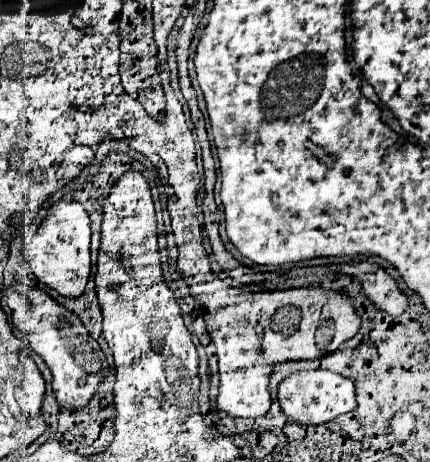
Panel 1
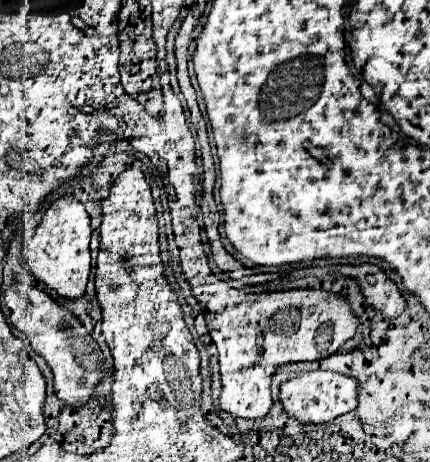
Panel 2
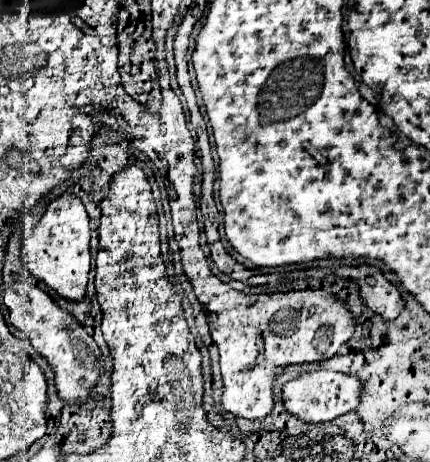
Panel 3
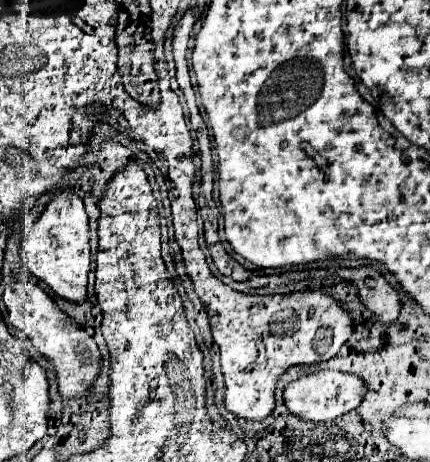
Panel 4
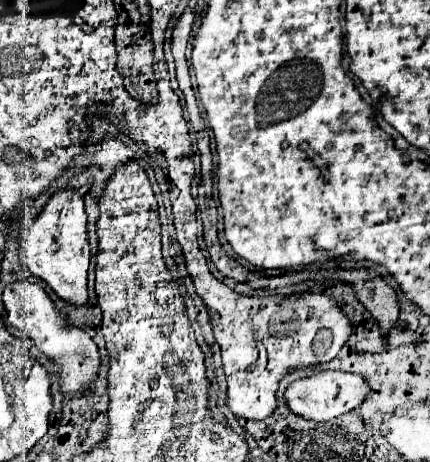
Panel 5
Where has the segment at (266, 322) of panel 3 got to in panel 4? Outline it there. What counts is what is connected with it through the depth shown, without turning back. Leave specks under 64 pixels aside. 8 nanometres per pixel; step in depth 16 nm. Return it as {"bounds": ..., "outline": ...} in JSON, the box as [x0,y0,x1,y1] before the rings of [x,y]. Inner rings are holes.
{"bounds":[194,276,352,420],"outline":[[[214,276],[196,280],[194,286],[198,286],[200,298],[208,300],[212,334],[220,346],[226,380],[224,406],[239,418],[263,420],[270,416],[276,408],[276,382],[290,366],[326,362],[352,336],[352,318],[342,304],[324,292],[294,292],[288,296],[238,294]]]}

